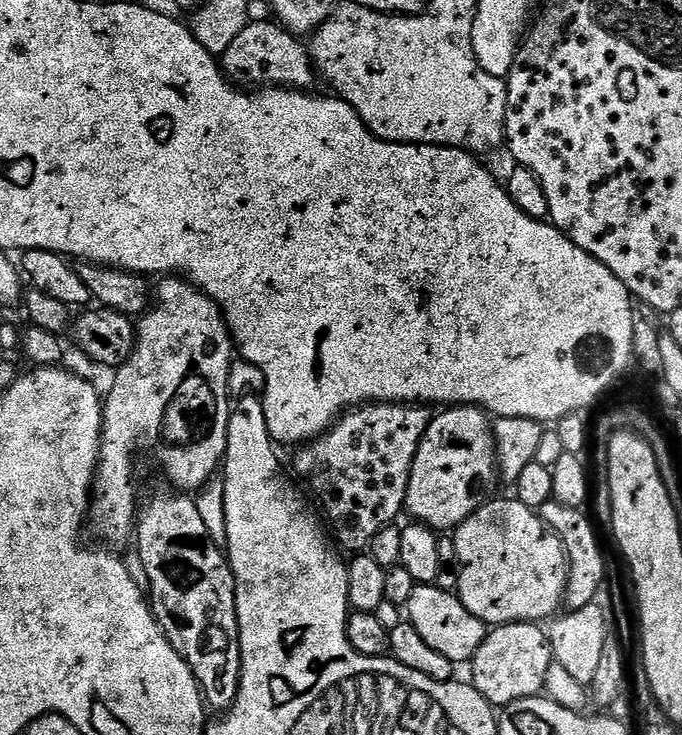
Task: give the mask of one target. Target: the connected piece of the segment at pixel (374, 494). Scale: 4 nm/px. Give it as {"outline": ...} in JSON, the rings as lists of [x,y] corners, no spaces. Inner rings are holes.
{"outline":[[[365,404],[345,412],[323,436],[316,437],[297,451],[300,453],[296,456],[296,472],[302,479],[308,480],[313,494],[320,499],[319,507],[322,512],[324,507],[323,515],[326,520],[328,515],[327,523],[330,528],[332,523],[331,531],[334,533],[335,543],[345,553],[360,554],[371,549],[376,535],[384,528],[395,525],[396,515],[404,512],[404,499],[414,454],[428,429],[429,419],[429,409],[424,406]]]}

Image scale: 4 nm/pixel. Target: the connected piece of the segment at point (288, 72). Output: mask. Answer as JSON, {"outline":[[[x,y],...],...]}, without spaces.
{"outline":[[[253,19],[238,34],[232,45],[222,54],[222,71],[236,86],[275,86],[278,88],[294,88],[297,90],[315,89],[318,73],[312,63],[309,49],[299,44],[297,37],[289,32],[283,24],[268,20]]]}

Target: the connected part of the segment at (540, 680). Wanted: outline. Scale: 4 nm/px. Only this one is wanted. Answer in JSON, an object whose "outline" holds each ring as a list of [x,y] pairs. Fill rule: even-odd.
{"outline":[[[539,623],[502,624],[489,631],[478,654],[470,661],[470,683],[488,699],[489,704],[507,706],[522,698],[541,695],[545,691],[547,670],[553,662],[552,648]]]}

